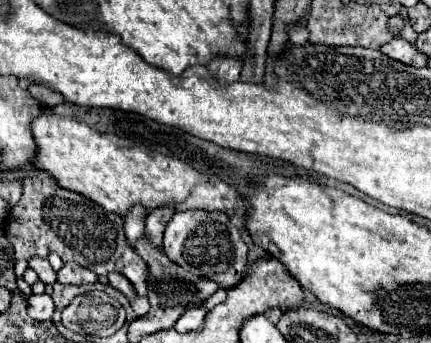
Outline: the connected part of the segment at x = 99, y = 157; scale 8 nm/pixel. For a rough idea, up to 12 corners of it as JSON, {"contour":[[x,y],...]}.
{"contour":[[52,111],[34,167],[112,213],[244,215],[230,185]]}

